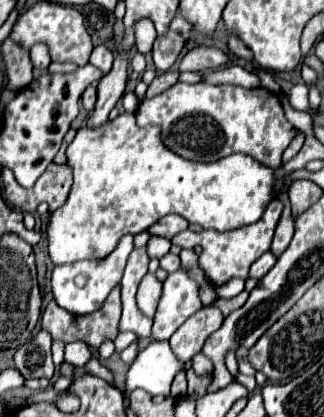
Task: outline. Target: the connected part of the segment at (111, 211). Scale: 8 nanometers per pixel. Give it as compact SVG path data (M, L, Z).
M130 113L102 127L80 127L66 155L74 183L68 201L52 213L46 231L54 265L108 257L124 235L138 235L172 213L204 229L232 231L256 223L274 199L274 171L250 155L234 153L214 163L182 159L162 143L160 127L138 127Z

